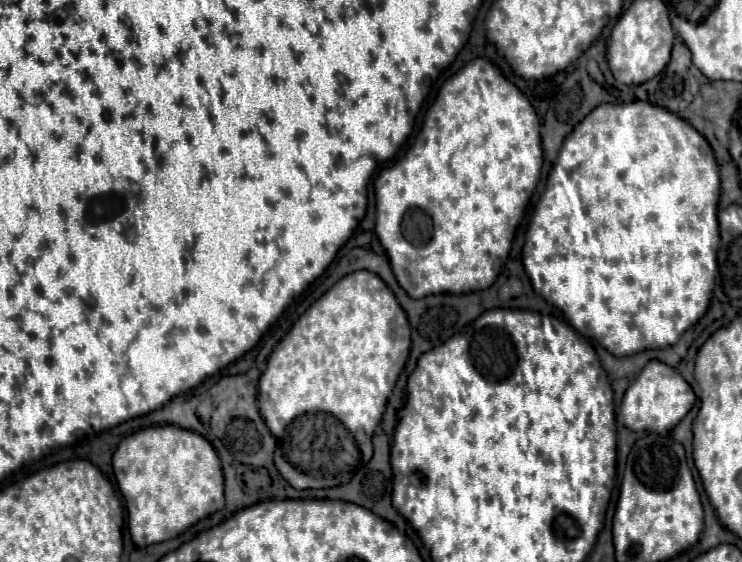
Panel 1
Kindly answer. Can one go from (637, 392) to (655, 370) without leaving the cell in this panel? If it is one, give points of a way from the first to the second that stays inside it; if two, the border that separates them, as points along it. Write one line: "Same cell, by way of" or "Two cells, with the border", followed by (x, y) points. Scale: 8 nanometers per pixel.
Same cell, by way of (642, 379)

